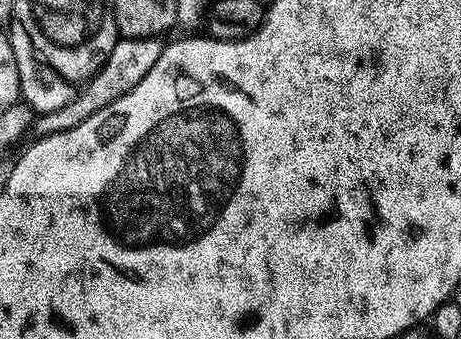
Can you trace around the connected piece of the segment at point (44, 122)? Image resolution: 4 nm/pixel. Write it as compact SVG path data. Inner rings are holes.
M119 38L117 45L112 49L112 53L108 53L108 57L104 61L102 68L84 84L78 96L66 105L64 109L58 109L47 115L38 115L32 124L33 130L35 132L38 130L40 133L39 136L42 137L60 135L76 129L80 125L80 121L93 119L96 113L100 113L100 109L117 103L120 97L124 97L129 91L136 89L148 77L148 69L152 69L152 65L156 65L156 61L160 61L160 53L163 46L164 43L161 38Z

